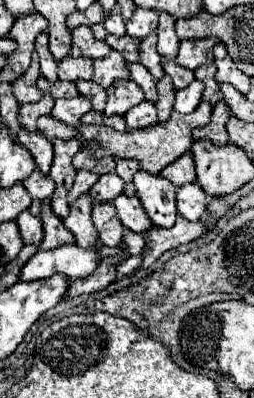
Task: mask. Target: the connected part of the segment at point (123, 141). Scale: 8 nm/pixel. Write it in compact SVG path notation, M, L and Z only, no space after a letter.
M201 101L199 107L193 111L193 113L187 113L187 115L181 115L177 111L171 113L171 119L165 121L165 123L155 123L151 127L145 127L145 129L131 129L129 131L115 131L107 125L79 125L77 129L81 131L81 139L83 141L99 141L101 147L97 149L97 157L103 157L103 155L117 155L117 157L127 157L127 159L137 159L141 163L141 169L143 171L149 171L149 173L161 173L169 163L173 163L175 159L179 159L179 155L183 155L185 151L191 149L193 145L193 137L191 137L191 131L195 127L203 127L209 123L209 117L211 117L211 111L213 111L213 105L207 103L207 101Z

